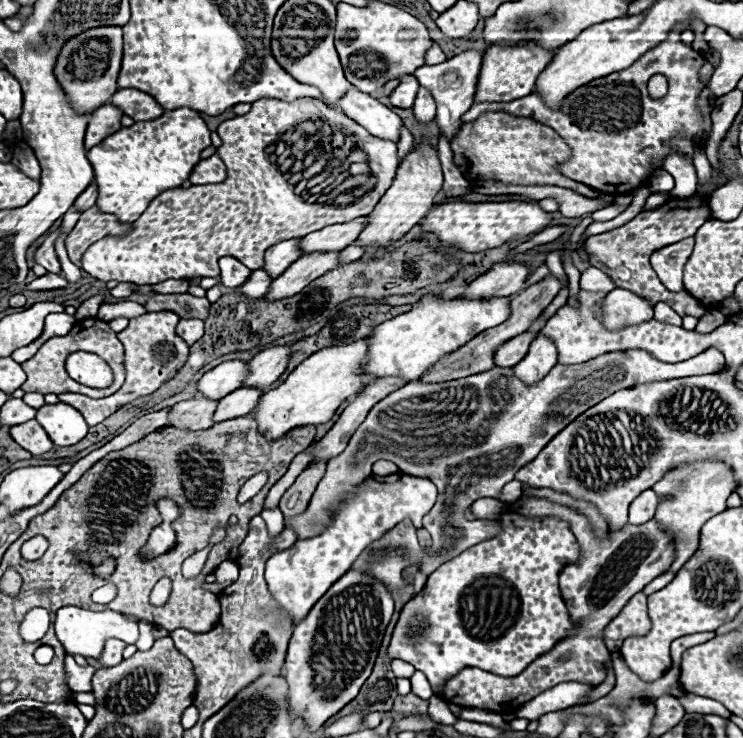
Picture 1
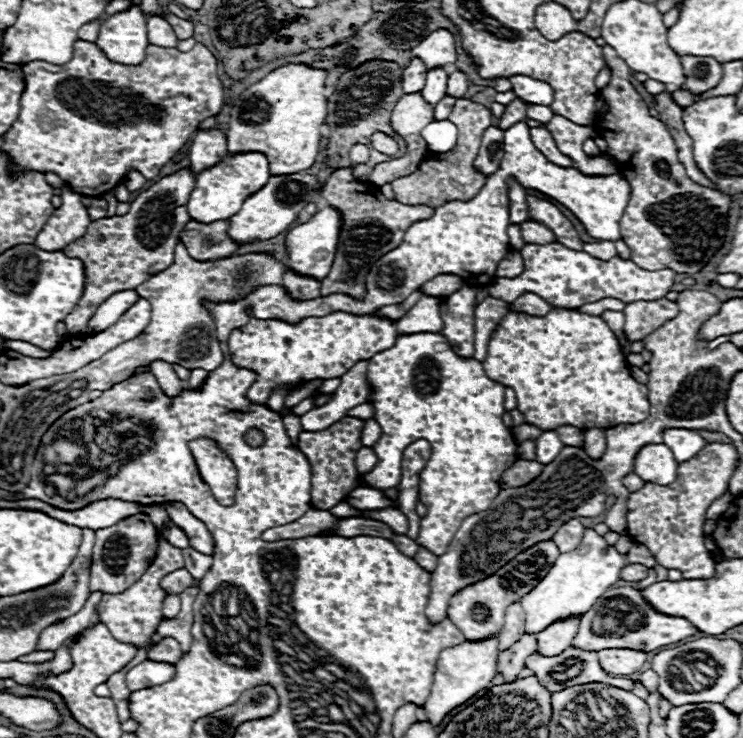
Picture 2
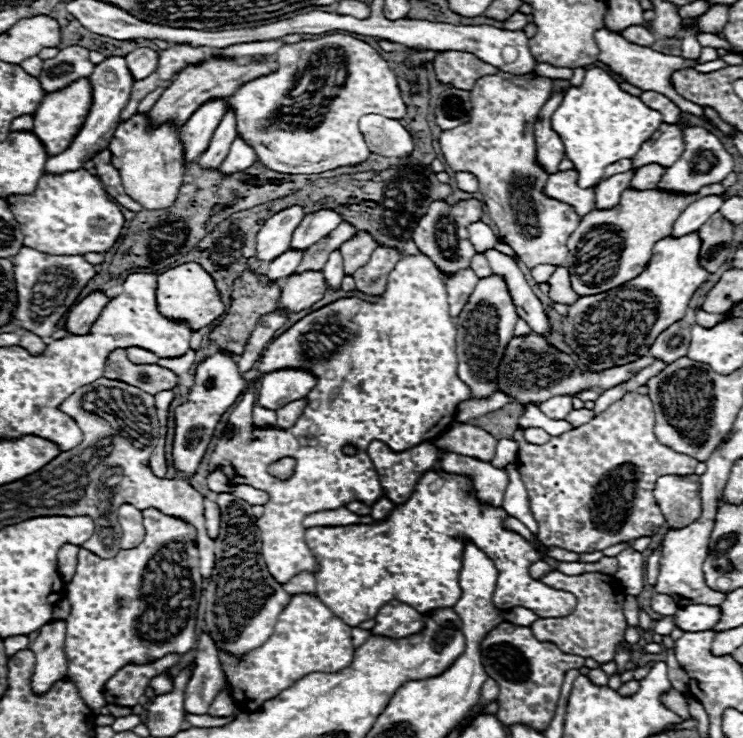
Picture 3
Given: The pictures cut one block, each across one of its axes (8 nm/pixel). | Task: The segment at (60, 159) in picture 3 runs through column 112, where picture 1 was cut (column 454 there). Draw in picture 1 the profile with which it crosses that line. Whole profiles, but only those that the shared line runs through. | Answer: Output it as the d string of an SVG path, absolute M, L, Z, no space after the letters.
M466 50L454 58L448 58L442 64L436 66L420 66L412 76L416 76L416 80L420 82L420 86L426 86L432 90L436 104L438 104L438 126L444 132L444 136L448 140L454 138L454 134L458 132L458 128L462 126L460 116L474 104L472 96L476 96L476 80L482 68L482 50Z

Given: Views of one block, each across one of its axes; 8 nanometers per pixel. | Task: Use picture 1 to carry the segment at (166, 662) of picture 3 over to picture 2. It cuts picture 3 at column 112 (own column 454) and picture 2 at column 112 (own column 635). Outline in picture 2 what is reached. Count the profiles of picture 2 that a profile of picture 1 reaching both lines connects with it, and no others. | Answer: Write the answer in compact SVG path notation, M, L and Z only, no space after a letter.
M134 514L114 526L96 530L96 544L90 566L90 592L120 594L140 580L142 572L150 566L156 552L158 534L146 514Z

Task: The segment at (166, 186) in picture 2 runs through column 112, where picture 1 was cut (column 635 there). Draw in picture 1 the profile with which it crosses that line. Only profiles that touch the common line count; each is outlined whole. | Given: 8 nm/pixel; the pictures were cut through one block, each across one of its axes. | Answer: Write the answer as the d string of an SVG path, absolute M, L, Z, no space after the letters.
M702 190L702 192L692 194L690 198L670 198L662 206L638 214L624 226L618 226L610 232L602 232L602 234L586 238L584 244L586 244L586 252L588 252L590 260L598 260L598 262L590 262L590 264L594 264L602 272L606 272L618 288L630 290L630 292L650 300L652 304L668 302L680 316L700 318L706 312L706 308L685 290L678 293L668 292L664 288L664 284L658 280L652 266L648 264L648 258L658 248L664 248L668 244L694 236L696 230L700 228L700 224L704 224L706 220L712 218L712 210L708 208L708 196L712 196L712 192L714 190Z

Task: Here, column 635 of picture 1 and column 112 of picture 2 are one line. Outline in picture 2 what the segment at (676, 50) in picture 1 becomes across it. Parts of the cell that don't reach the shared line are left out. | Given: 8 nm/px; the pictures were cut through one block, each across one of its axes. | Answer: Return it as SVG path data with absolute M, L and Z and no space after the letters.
M78 40L70 62L62 66L30 62L24 64L22 70L26 88L22 92L18 120L14 128L6 132L2 148L26 168L56 172L68 188L82 196L104 196L112 192L132 170L152 180L190 140L196 126L216 116L224 104L224 88L216 74L216 58L202 44L196 44L190 52L148 44L146 58L140 66L122 66L110 62L94 42Z

